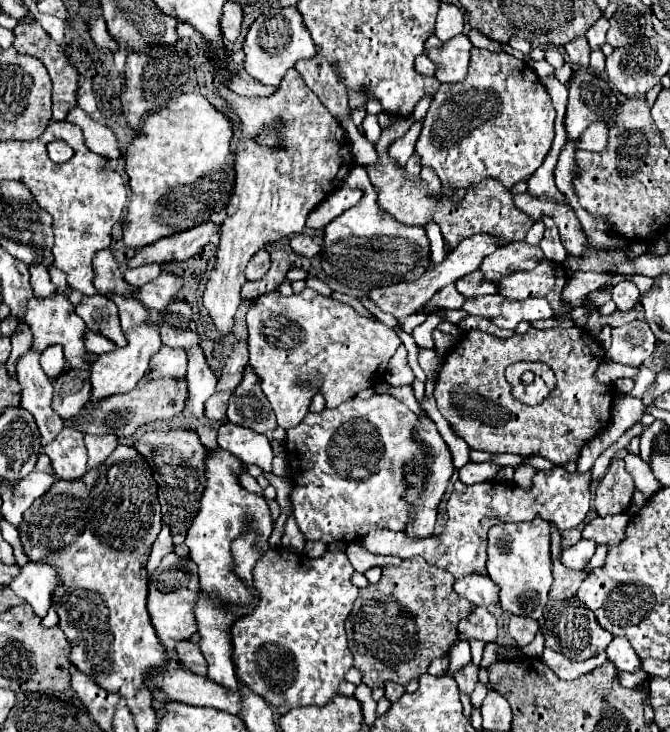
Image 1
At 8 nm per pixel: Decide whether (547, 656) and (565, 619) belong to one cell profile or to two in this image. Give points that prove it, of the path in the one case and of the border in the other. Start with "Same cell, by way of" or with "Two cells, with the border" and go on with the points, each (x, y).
Two cells, with the border (545, 648), (557, 651), (574, 661), (585, 661), (605, 651)

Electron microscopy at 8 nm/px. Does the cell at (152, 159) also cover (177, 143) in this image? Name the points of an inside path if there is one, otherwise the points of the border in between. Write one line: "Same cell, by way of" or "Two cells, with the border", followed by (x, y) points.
Same cell, by way of (164, 153)

